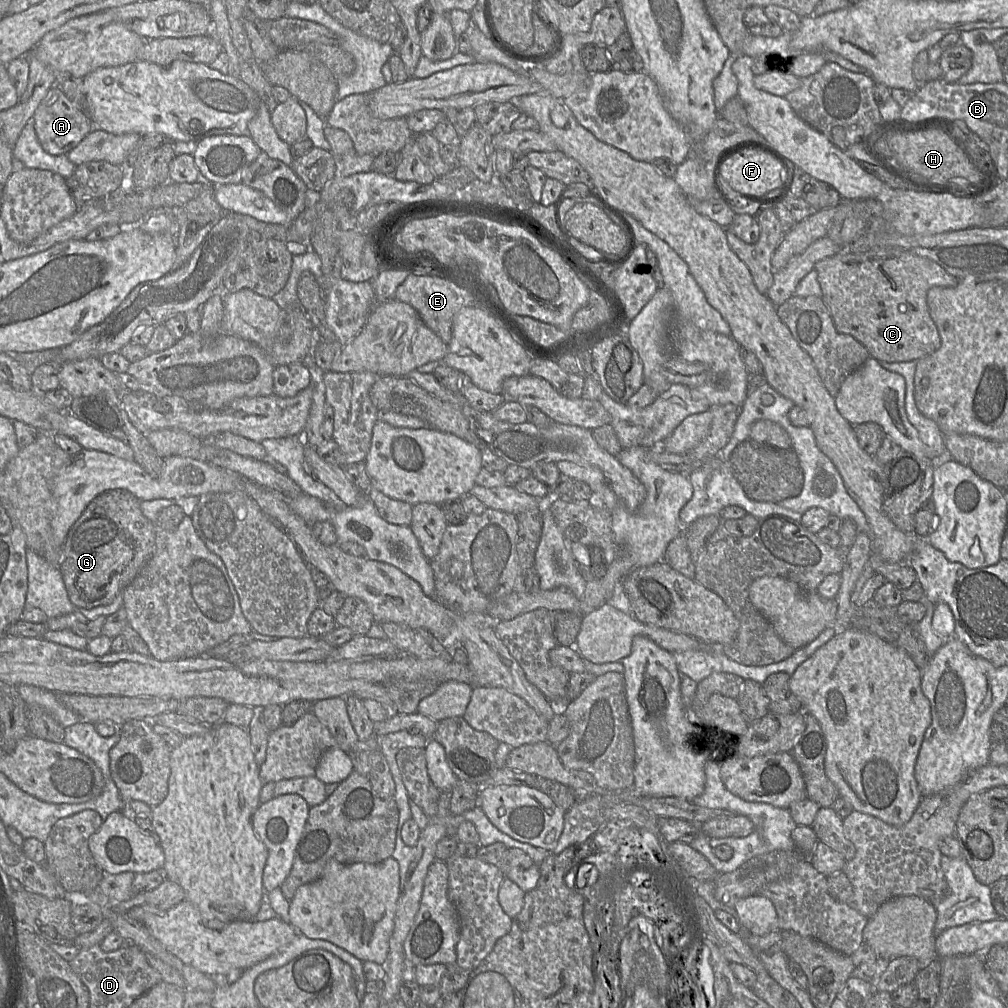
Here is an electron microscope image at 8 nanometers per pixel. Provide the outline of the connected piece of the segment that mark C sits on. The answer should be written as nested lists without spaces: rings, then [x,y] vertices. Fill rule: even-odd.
[[[893,247],[873,248],[866,252],[843,250],[815,264],[822,298],[838,332],[849,334],[868,350],[870,357],[883,362],[917,361],[941,346],[938,329],[930,316],[927,292],[933,286],[955,287],[959,279],[936,262],[913,252]]]

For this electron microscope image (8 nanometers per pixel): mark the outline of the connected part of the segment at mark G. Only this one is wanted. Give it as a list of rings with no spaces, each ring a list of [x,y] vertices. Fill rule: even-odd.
[[[108,490],[95,497],[68,531],[58,567],[76,609],[107,605],[122,594],[151,559],[155,531],[140,509],[140,500],[129,491]]]

